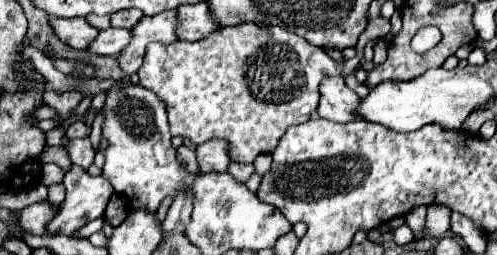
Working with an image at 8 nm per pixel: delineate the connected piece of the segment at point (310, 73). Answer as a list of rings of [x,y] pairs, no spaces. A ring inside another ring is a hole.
[[[244,23],[244,25],[234,25],[234,27],[222,27],[220,31],[208,35],[206,39],[200,39],[200,41],[174,41],[170,45],[162,45],[162,43],[150,43],[148,45],[148,53],[144,57],[144,65],[138,69],[138,75],[140,75],[140,85],[154,91],[166,105],[168,109],[168,119],[170,119],[170,131],[172,135],[182,135],[186,139],[190,139],[192,143],[200,145],[208,139],[226,139],[230,143],[230,155],[234,161],[238,163],[252,163],[260,153],[272,153],[276,149],[276,143],[280,141],[280,137],[284,135],[284,131],[292,125],[300,125],[300,123],[306,123],[310,121],[310,115],[318,109],[318,103],[320,103],[320,83],[324,77],[348,77],[352,75],[356,69],[358,69],[358,61],[360,57],[354,57],[350,61],[344,61],[344,63],[336,63],[330,59],[330,55],[322,49],[322,47],[314,47],[310,45],[306,39],[294,35],[292,31],[286,31],[282,27],[260,27],[260,25],[254,25],[254,23]]]

